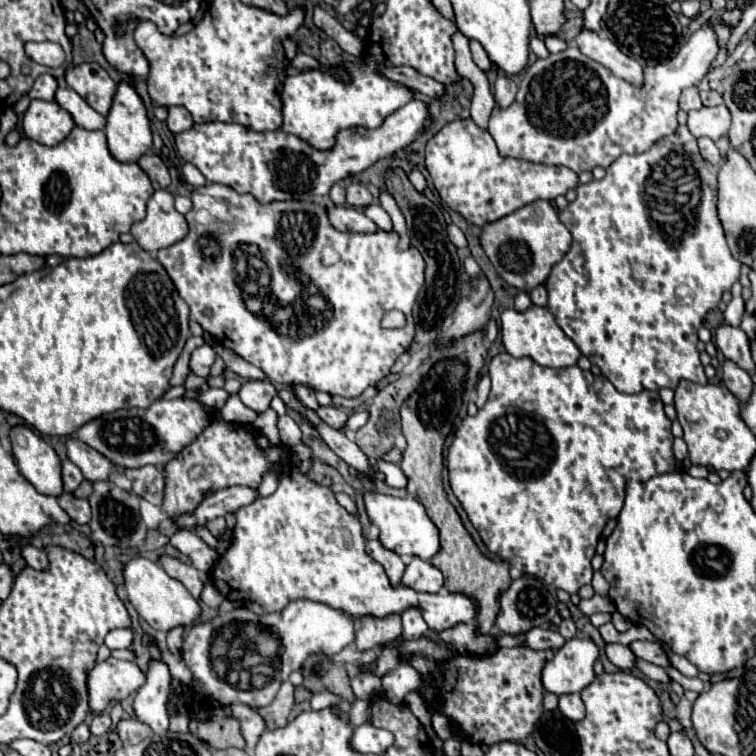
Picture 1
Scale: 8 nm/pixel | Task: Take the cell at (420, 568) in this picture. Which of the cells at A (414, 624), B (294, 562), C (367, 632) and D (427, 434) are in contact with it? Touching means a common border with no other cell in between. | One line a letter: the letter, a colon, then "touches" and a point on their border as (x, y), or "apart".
A: apart
B: touches (420, 591)
C: apart
D: touches (440, 572)

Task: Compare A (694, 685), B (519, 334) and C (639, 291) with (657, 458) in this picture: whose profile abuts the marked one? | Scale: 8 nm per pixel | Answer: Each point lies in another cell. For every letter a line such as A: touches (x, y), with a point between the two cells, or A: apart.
A: apart
B: touches (536, 362)
C: touches (627, 392)

